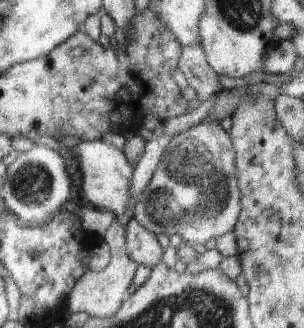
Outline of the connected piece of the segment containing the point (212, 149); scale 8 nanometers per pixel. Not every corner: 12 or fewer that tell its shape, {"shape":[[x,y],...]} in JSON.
{"shape":[[221,121],[168,142],[133,218],[202,249],[242,211]]}

